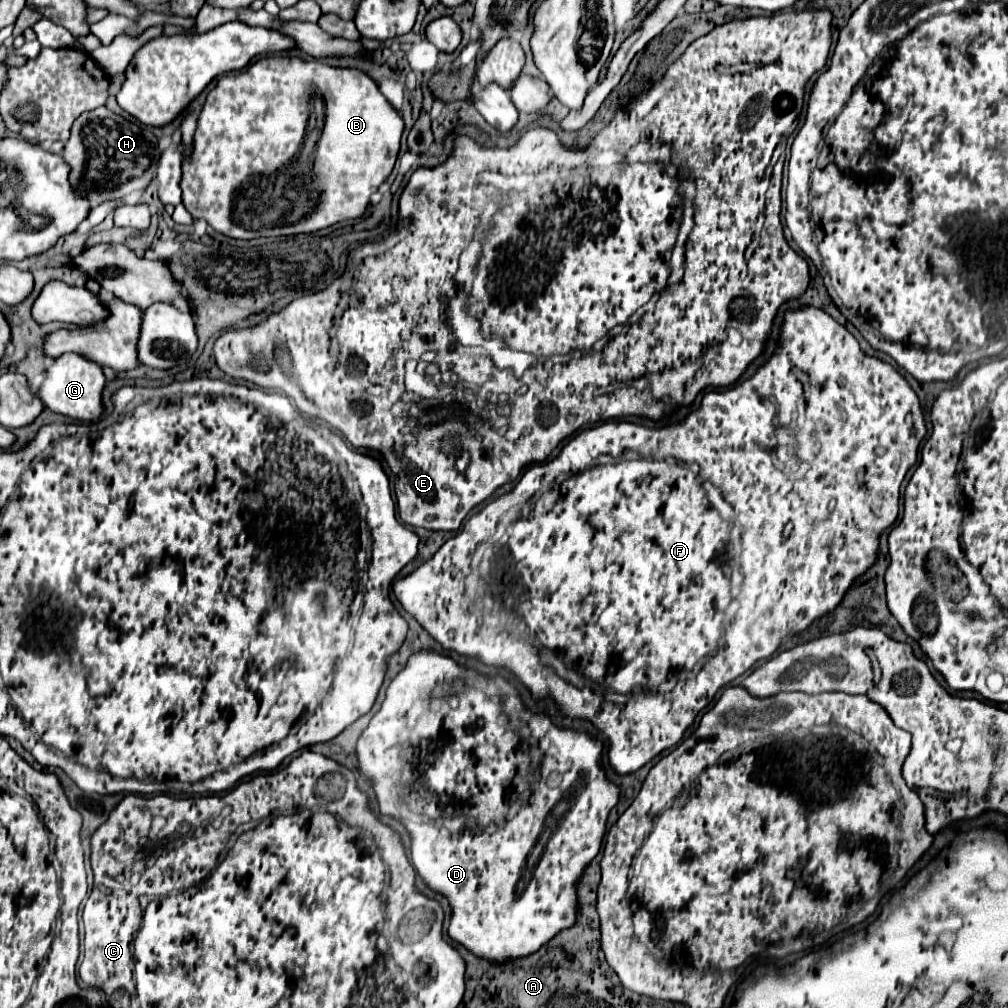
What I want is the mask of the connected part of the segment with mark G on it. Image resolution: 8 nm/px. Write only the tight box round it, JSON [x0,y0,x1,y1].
[38,354,106,422]

